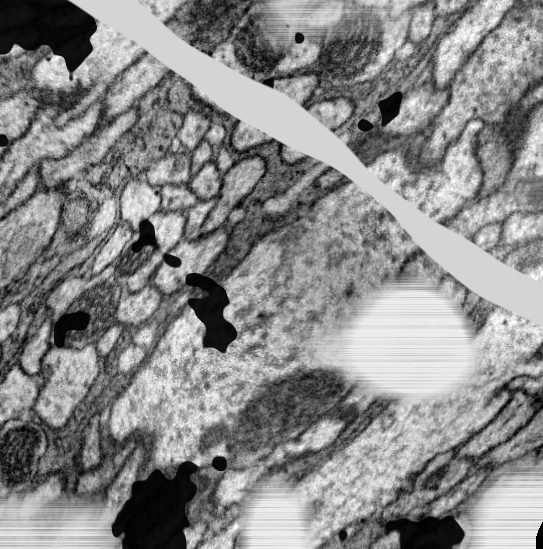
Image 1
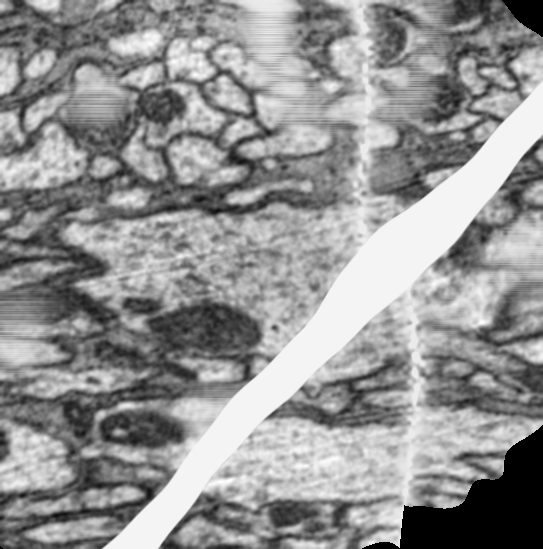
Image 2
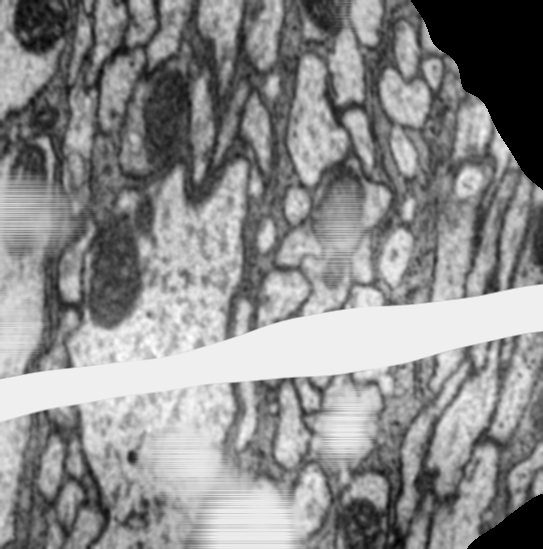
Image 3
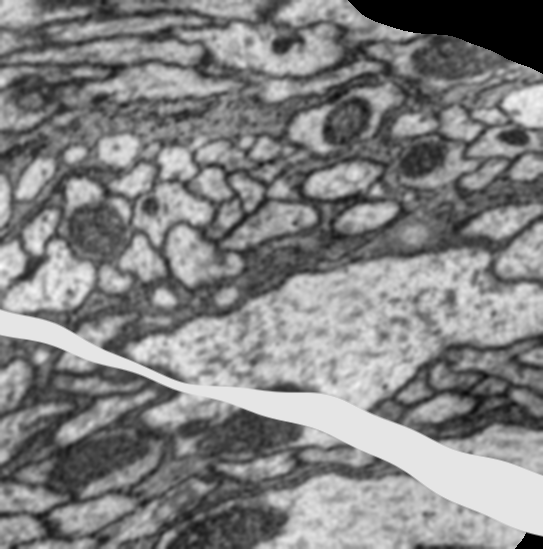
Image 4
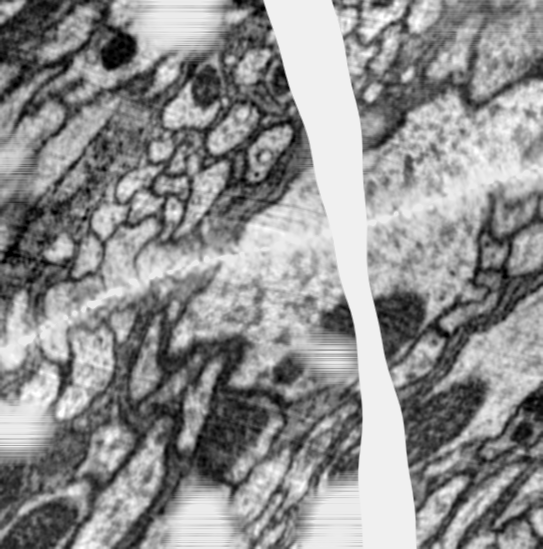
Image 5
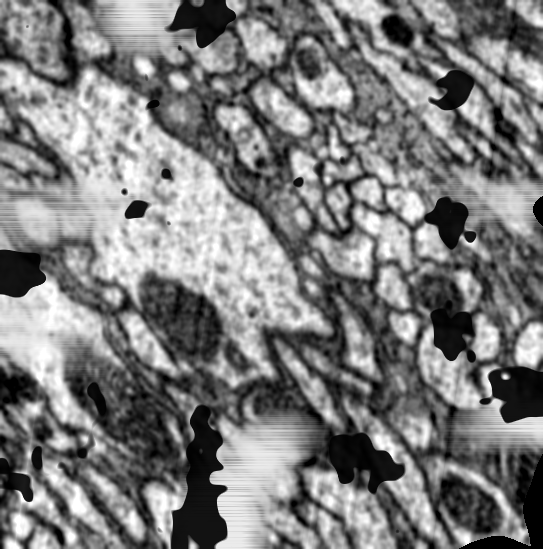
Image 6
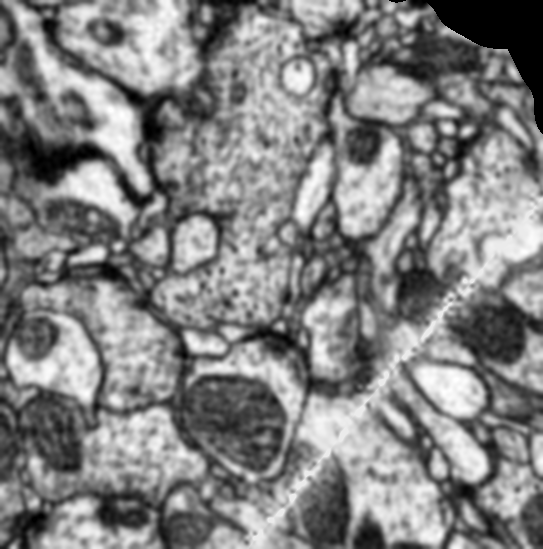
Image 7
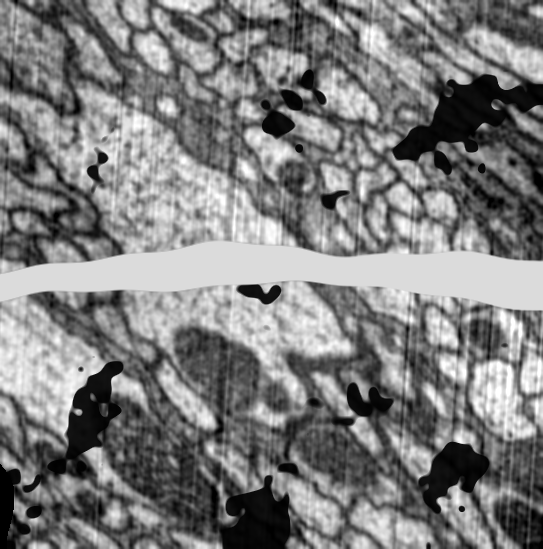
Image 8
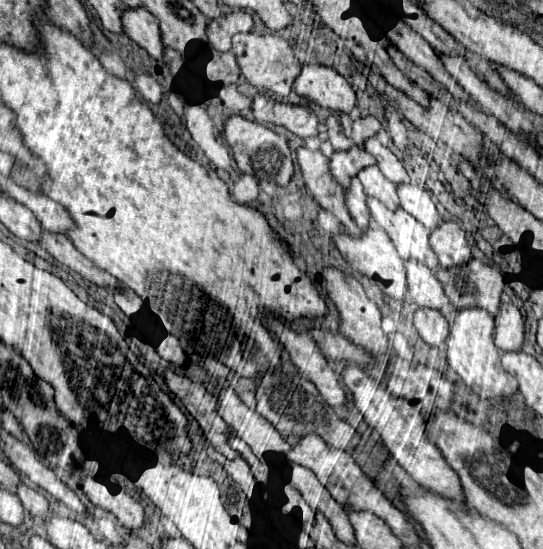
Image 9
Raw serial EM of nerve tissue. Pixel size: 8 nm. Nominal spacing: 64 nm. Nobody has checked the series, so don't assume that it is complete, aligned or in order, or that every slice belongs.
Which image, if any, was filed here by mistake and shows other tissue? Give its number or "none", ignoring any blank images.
7

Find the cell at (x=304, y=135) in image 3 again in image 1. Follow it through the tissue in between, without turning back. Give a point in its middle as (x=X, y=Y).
(x=69, y=373)

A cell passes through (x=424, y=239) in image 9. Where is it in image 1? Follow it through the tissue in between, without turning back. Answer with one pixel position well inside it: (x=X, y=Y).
(x=139, y=259)

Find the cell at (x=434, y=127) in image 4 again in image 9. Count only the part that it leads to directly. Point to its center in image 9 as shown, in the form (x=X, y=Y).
(x=265, y=61)

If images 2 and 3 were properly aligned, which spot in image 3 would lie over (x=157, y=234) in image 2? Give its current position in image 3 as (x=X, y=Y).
(x=222, y=248)

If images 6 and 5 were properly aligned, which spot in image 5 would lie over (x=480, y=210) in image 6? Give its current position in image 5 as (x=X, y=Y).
(x=35, y=234)

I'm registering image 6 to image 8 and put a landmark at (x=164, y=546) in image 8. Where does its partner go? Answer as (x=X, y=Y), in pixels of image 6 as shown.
(x=105, y=471)

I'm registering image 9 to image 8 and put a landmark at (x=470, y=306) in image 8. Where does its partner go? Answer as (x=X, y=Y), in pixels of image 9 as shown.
(x=443, y=254)

